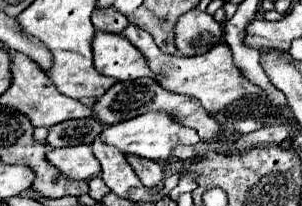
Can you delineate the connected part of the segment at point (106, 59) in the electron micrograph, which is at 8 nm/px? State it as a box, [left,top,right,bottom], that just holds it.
[93,31,151,81]

